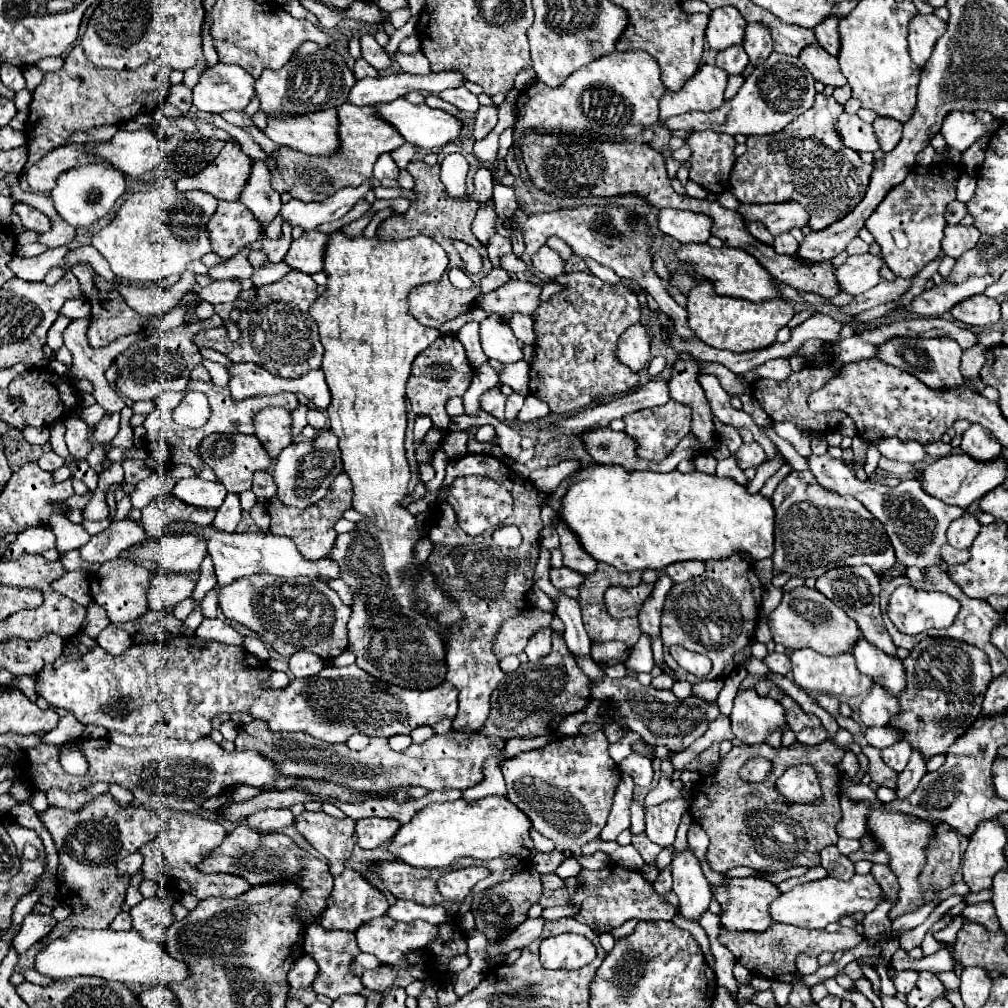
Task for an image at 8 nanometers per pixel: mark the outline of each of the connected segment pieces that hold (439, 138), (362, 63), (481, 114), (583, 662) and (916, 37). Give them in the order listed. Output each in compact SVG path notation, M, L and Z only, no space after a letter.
M405 98L393 100L389 104L375 106L375 116L385 120L387 124L391 124L405 138L405 142L415 144L417 148L421 148L425 152L431 152L433 148L443 148L445 144L449 144L453 140L459 140L459 136L465 130L463 124L455 116L451 116L443 110L437 110L437 108L429 108L427 104L419 104L419 106L411 104Z
M359 58L359 60L355 60L355 66L353 66L353 74L355 74L355 78L357 80L361 80L361 78L367 78L367 76L379 76L379 72L367 62L367 60L363 60L363 58Z
M481 106L475 116L475 124L473 124L473 138L483 140L495 128L495 124L497 124L497 108Z
M573 654L575 656L575 660L577 660L577 664L579 664L579 668L589 676L589 678L603 678L605 674L603 674L603 670L595 664L595 660L591 660L591 656L581 656L581 654Z
M917 14L913 24L909 24L909 54L911 60L923 68L939 40L945 34L947 24L939 20L935 14Z

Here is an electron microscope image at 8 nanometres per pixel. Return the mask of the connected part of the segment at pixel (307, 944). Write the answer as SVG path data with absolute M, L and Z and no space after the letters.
M311 924L305 928L305 940L303 940L303 950L313 956L313 960L319 966L317 978L313 982L313 990L317 994L325 994L331 1000L337 1000L343 994L359 994L363 992L363 984L359 976L353 976L351 962L361 952L356 941L354 932L337 930L337 932L325 932L319 924Z

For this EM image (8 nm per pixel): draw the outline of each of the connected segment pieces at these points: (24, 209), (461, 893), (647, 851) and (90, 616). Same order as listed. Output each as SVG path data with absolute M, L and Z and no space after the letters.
M13 204L13 212L21 218L23 226L29 228L29 230L35 230L35 232L43 234L43 232L47 232L47 230L51 228L49 218L47 218L43 212L35 210L33 206L27 206L27 204Z
M459 868L459 870L451 870L447 874L441 876L439 880L439 890L445 896L445 900L453 900L453 902L463 902L465 896L471 892L473 884L479 882L481 878L489 876L487 868Z
M645 832L639 835L633 835L633 841L631 843L637 848L637 852L641 854L641 858L643 858L645 862L653 862L655 856L661 852L661 846L653 844L653 842L647 838Z
M91 604L89 610L87 610L83 634L91 636L91 638L97 638L97 634L99 634L107 624L109 624L109 620L107 620L107 616L105 616L105 610L103 610L99 604Z

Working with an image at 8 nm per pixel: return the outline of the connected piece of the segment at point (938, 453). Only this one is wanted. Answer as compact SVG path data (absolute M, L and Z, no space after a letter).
M935 442L935 444L927 444L925 450L931 454L931 458L941 458L941 456L947 456L953 448L951 444L943 444L943 442Z

